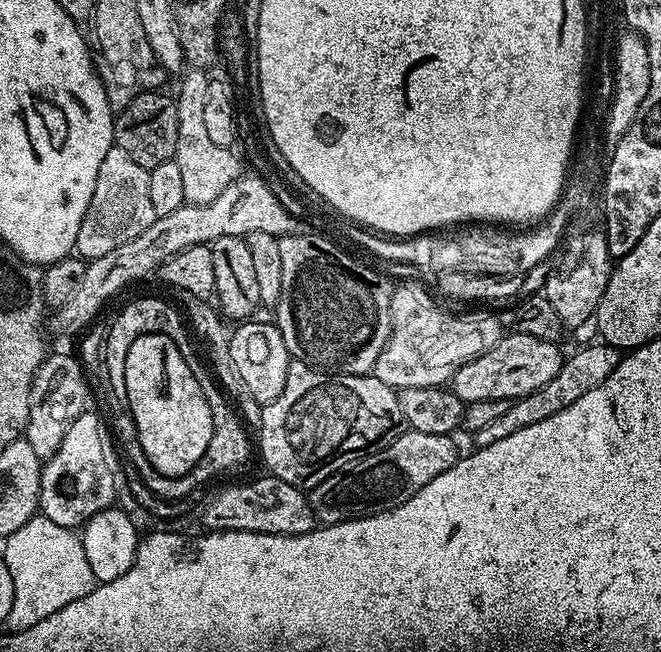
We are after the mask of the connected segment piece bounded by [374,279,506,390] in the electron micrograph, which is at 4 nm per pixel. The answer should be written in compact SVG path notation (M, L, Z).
M405 279L393 287L390 302L392 333L374 369L375 376L386 382L386 386L399 390L410 386L438 388L447 385L466 362L486 354L486 350L494 350L506 335L499 318L488 312L455 316L440 308L439 303L441 301L417 280Z

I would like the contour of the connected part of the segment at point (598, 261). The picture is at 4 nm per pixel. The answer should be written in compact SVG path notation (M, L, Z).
M603 231L584 232L570 240L567 241L568 249L566 244L559 253L560 261L557 262L556 269L545 278L542 288L542 295L554 306L563 327L568 330L580 328L587 320L589 323L595 317L596 307L598 302L602 302L602 294L606 294L606 282L610 282L614 267L608 240Z

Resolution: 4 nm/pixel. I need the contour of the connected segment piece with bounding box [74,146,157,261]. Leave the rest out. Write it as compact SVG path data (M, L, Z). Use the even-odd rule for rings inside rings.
M114 146L106 154L106 158L102 158L102 166L98 166L98 182L94 182L94 198L90 198L90 206L86 206L86 216L78 226L75 255L85 261L102 258L102 254L118 250L122 242L138 238L142 230L154 226L156 218L154 205L150 202L148 169L138 166L138 162L134 162L134 158L126 154L126 150Z

